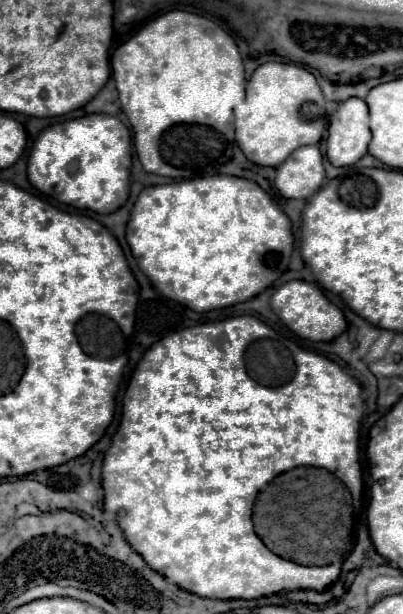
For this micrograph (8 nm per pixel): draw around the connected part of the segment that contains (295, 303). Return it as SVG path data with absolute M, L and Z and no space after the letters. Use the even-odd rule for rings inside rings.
M289 281L279 287L271 297L271 309L293 333L309 341L331 341L347 329L347 321L341 309L333 305L317 285L311 285L307 281Z

